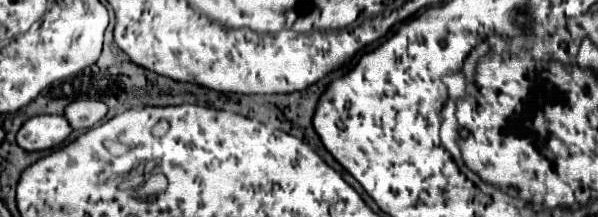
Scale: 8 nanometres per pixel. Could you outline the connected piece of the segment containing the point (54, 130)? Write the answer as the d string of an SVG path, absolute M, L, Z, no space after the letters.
M34 116L18 132L16 142L24 150L50 150L72 134L64 116Z

